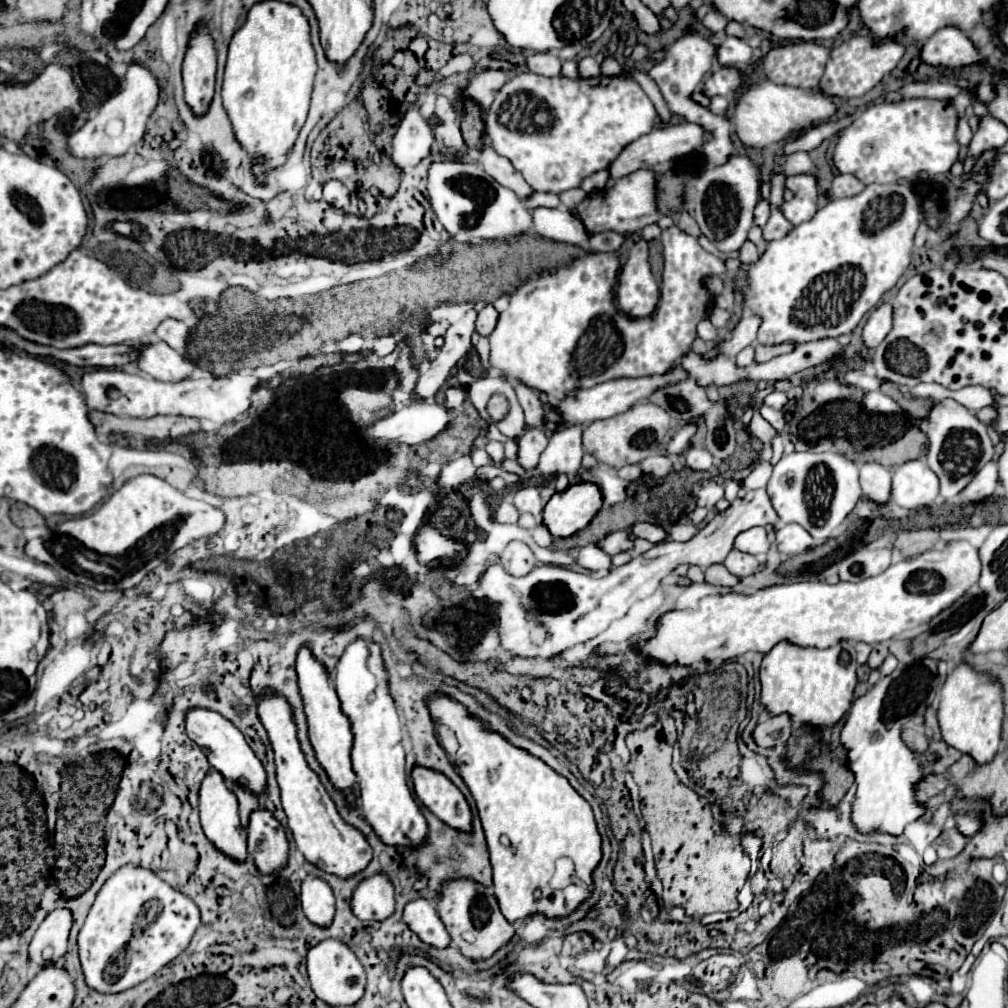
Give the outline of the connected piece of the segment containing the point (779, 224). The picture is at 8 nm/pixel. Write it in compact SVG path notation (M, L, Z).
M769 217L767 225L763 227L763 237L765 237L765 241L781 239L781 237L785 237L791 229L793 229L793 225L791 225L785 217L783 217L783 219L779 219L779 217Z

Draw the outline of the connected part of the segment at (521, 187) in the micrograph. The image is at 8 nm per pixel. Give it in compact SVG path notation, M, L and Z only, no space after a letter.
M483 147L481 155L479 155L479 163L481 167L503 187L515 191L515 195L519 199L527 199L533 189L527 185L527 181L523 179L523 175L519 171L515 171L515 167L511 165L511 161L507 161L505 157L497 155L493 147Z

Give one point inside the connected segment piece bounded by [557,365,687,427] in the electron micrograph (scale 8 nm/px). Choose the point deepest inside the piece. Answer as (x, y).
(613, 397)

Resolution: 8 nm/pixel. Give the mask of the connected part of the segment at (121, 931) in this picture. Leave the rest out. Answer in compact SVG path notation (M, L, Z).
M121 867L97 893L77 937L87 985L99 993L119 993L143 983L185 951L199 925L199 907L187 895L169 887L149 869Z

